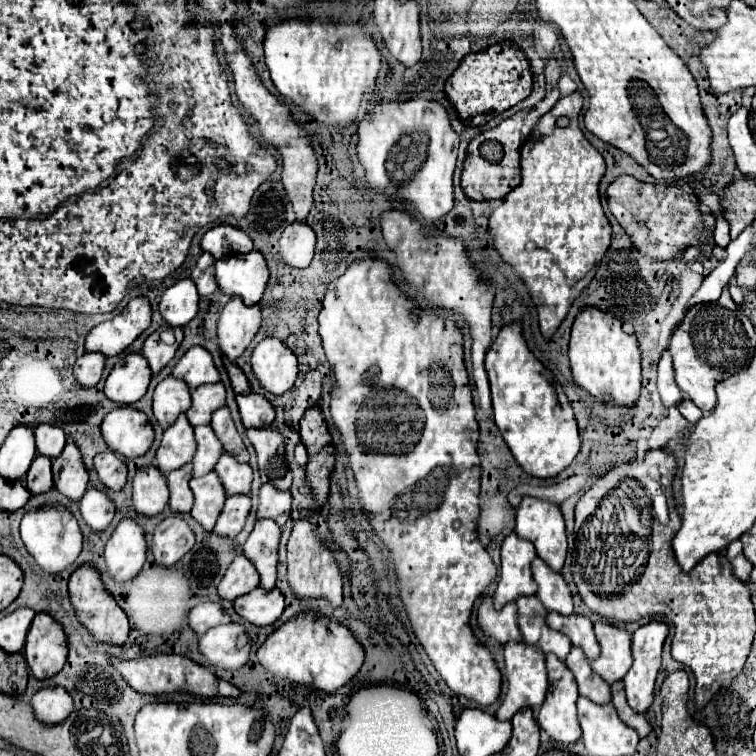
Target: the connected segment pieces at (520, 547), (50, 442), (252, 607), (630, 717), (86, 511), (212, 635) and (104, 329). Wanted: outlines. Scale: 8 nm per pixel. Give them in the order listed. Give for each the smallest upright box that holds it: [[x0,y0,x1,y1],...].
[[493,532,537,608],[35,424,65,460],[233,586,285,626],[611,680,651,738],[79,488,115,530],[199,622,251,670],[85,296,151,356]]

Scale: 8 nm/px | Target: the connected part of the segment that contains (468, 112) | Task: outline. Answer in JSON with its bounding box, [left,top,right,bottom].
[445,42,533,126]

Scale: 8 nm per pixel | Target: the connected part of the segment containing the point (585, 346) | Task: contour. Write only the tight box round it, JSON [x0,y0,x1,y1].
[569,308,641,406]

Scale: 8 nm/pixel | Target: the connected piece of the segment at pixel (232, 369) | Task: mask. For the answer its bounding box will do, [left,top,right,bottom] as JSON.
[225,360,251,394]

